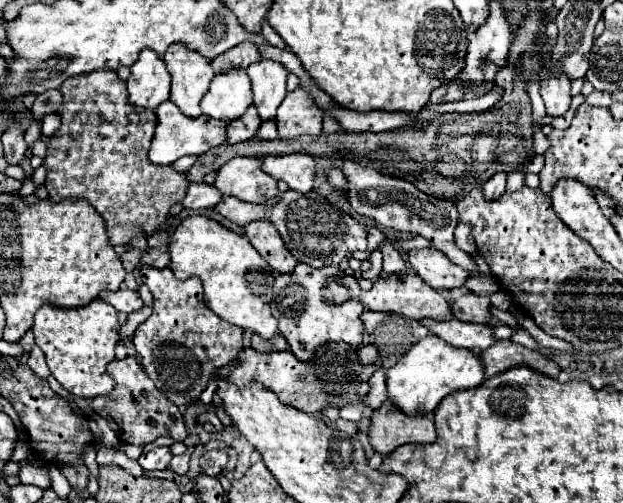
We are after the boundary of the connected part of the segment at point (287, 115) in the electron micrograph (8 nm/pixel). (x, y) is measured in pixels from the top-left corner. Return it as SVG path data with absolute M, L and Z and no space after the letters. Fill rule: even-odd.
M298 85L286 95L278 107L276 123L280 139L296 139L300 135L318 137L322 133L322 109L310 99L310 91Z

